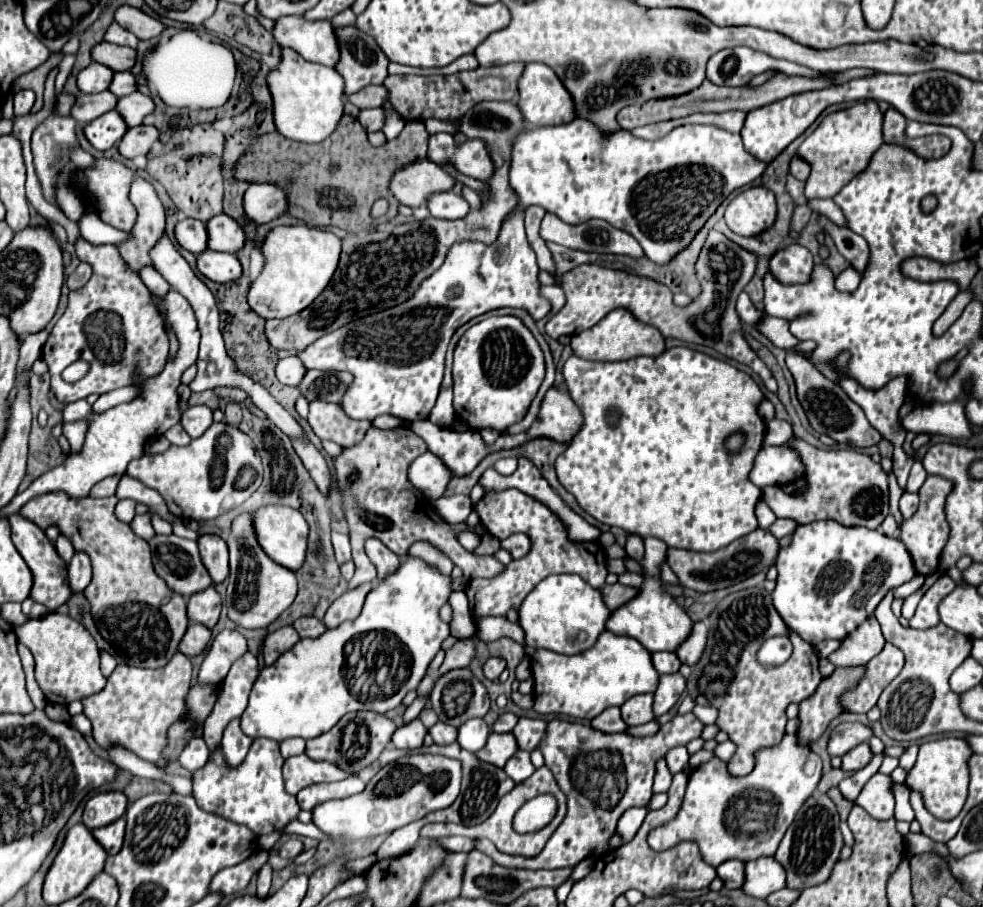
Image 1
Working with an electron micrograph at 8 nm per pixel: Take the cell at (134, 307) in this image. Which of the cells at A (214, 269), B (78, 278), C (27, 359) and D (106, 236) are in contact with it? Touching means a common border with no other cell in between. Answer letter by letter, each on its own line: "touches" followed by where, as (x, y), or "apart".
A: apart
B: touches (88, 278)
C: touches (44, 344)
D: touches (97, 243)

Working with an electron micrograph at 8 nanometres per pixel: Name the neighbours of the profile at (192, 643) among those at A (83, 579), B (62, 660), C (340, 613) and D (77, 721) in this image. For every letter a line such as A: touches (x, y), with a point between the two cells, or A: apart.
A: apart
B: apart
C: apart
D: apart

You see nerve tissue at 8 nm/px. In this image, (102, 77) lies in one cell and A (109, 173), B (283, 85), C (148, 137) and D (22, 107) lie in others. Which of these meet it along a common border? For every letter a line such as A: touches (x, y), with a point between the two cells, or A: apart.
A: apart
B: apart
C: apart
D: apart

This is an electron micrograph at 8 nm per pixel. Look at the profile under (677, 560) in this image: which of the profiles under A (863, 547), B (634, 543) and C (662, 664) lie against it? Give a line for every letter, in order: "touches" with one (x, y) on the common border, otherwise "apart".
A: touches (778, 554)
B: apart
C: apart

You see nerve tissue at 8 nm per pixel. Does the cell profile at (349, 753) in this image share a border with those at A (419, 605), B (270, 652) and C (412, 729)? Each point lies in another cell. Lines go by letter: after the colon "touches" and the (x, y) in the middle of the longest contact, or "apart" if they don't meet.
A: touches (345, 715)
B: apart
C: touches (394, 731)

